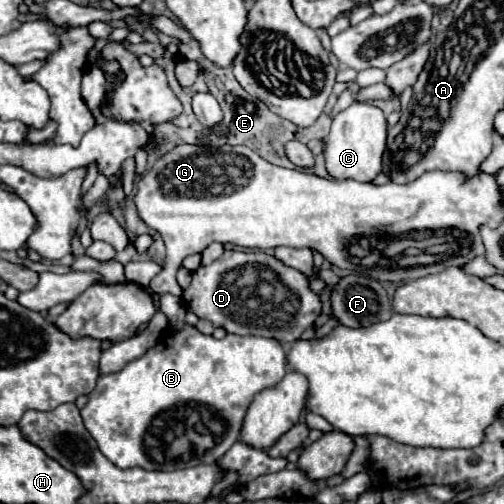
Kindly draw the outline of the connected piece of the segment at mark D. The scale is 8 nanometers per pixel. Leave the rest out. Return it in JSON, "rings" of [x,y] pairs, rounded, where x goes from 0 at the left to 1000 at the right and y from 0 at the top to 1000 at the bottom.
{"rings":[[[444,498],[437,514],[381,542],[381,562],[365,573],[361,597],[373,617],[413,633],[425,649],[444,649],[468,665],[544,669],[556,681],[595,673],[595,661],[619,649],[635,625],[635,593],[611,573],[611,550],[520,498]]]}

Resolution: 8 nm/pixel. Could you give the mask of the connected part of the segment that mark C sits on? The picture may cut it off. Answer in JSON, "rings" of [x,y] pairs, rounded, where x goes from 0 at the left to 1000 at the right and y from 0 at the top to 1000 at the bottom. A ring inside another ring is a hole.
{"rings":[[[698,204],[690,216],[675,220],[663,240],[655,268],[647,272],[647,335],[655,351],[702,355],[702,359],[742,359],[758,339],[758,308],[766,296],[766,232],[746,208]]]}

